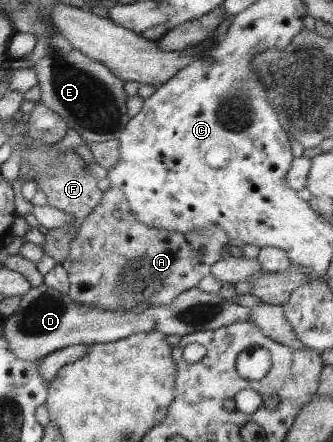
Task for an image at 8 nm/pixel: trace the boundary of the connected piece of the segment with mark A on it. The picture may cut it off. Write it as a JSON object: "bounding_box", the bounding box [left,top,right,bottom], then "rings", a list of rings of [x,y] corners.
{"bounding_box":[60,186,228,314],"rings":[[[109,186],[103,193],[101,201],[77,227],[73,239],[69,241],[67,257],[60,265],[67,271],[69,287],[67,295],[86,306],[99,310],[109,310],[114,314],[140,314],[147,308],[168,306],[183,291],[195,288],[197,283],[209,275],[211,265],[221,259],[221,251],[228,245],[227,234],[217,226],[195,228],[190,232],[175,232],[149,228],[135,220],[131,214],[123,192],[117,186]]]}

